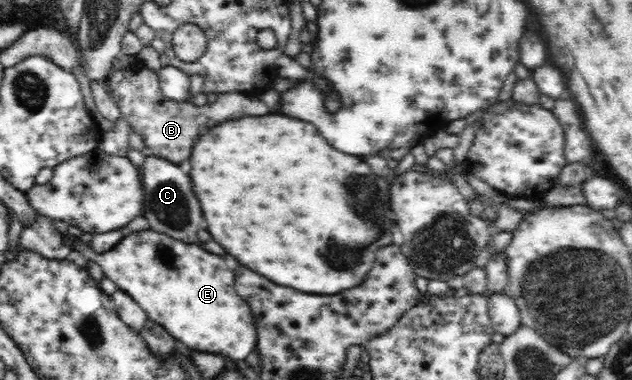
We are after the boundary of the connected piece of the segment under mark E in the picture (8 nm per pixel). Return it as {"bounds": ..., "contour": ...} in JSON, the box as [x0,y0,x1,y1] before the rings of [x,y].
{"bounds":[55,221,257,360],"contour":[[[62,221],[55,222],[55,228],[63,236],[72,239],[71,246],[84,255],[88,261],[97,262],[103,274],[110,278],[117,288],[128,294],[142,310],[146,312],[147,318],[163,326],[186,350],[195,352],[209,352],[219,354],[230,360],[245,360],[252,352],[257,350],[257,336],[255,330],[254,315],[249,302],[236,294],[234,290],[234,272],[228,268],[226,260],[202,250],[196,244],[184,244],[178,242],[165,233],[158,230],[144,230],[142,232],[125,232],[122,240],[102,254],[94,252],[89,244],[83,242],[79,237],[68,233],[69,225]]]}

